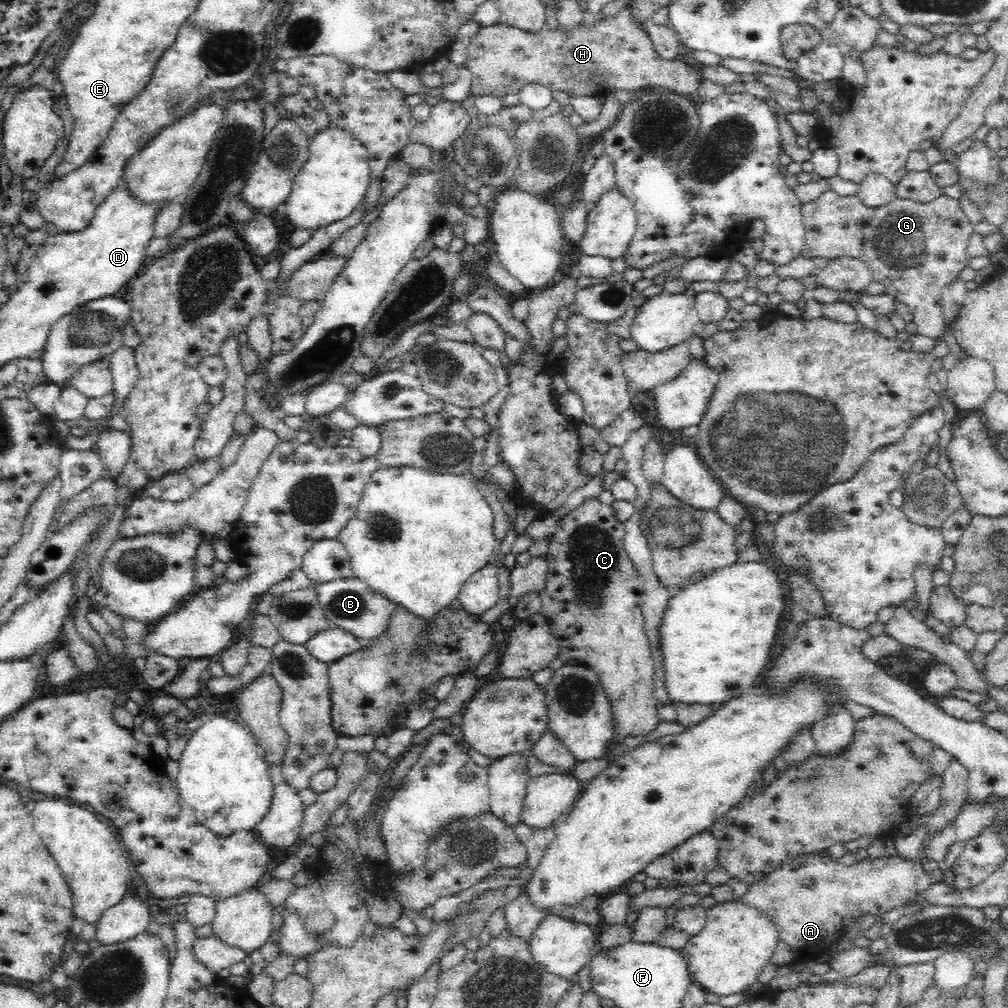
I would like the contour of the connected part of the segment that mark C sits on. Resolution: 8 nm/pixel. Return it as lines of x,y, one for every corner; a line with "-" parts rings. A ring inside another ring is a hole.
596,498
586,499
560,520
558,530
551,536
546,556
546,589
539,593
543,603
539,614
549,620
552,635
558,643
558,656
564,662
576,659
586,666
592,666
606,687
608,699
616,713
619,733
611,745
617,743
618,738
624,734
650,732
661,722
656,717
658,704
652,696
654,664
645,634
645,581
624,550
624,533
624,523
616,517
612,505
604,504

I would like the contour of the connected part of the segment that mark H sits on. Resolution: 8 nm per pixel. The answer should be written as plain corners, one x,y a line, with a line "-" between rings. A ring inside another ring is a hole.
628,7
616,17
600,16
591,30
578,27
567,35
560,29
550,31
546,27
536,34
528,34
503,25
478,27
472,38
472,44
468,48
468,60
466,60
467,69
473,76
472,88
470,88
471,97
496,95
502,98
507,94
518,94
522,85
532,81
541,82
552,91
565,91
571,96
580,94
595,97
605,94
610,88
617,88
617,90
627,88
636,92
640,87
657,87
658,85
683,95
696,93
700,86
700,77
692,65
687,65
684,57
668,62
658,59
650,41
642,28
634,26

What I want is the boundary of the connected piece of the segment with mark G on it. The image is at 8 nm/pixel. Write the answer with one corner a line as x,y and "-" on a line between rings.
828,190
816,200
801,206
801,221
805,228
805,242
801,249
802,258
810,260
823,257
832,260
849,257
862,260
871,270
873,280
883,285
885,294
910,308
918,333
935,339
941,338
946,326
944,307
940,299
941,290
967,267
970,260
967,253
968,242
970,242
970,236
974,234
974,225
964,215
957,196
943,192
925,203
896,198
892,202
874,208
866,206
855,195
844,197
834,190

